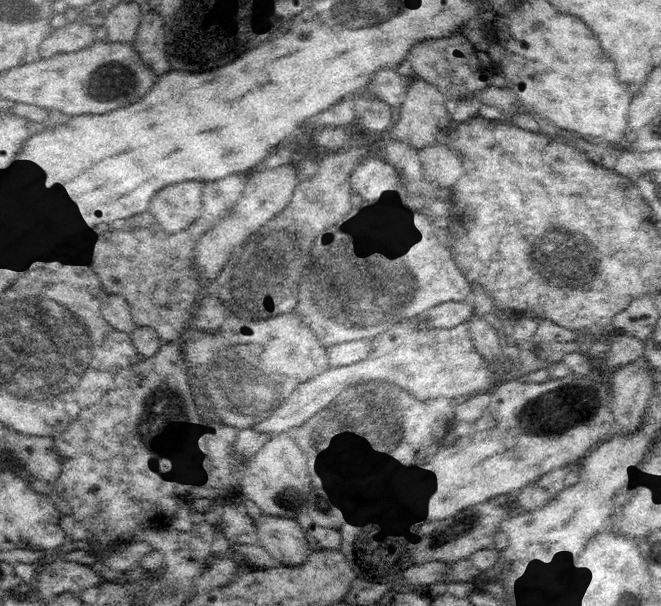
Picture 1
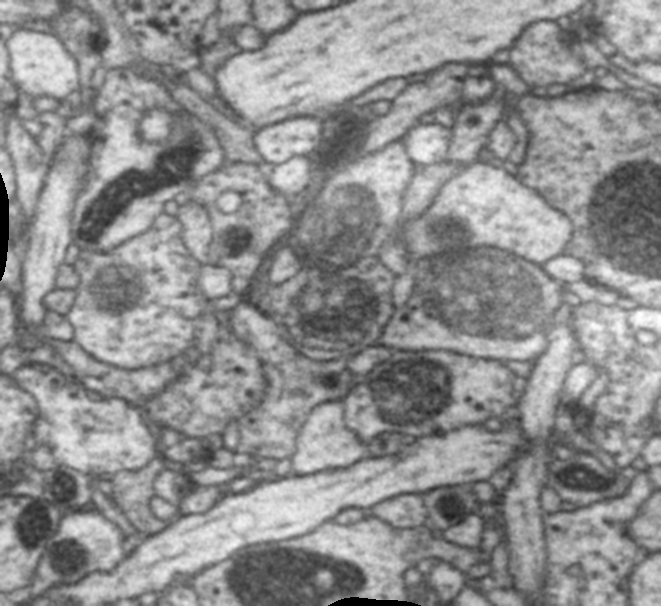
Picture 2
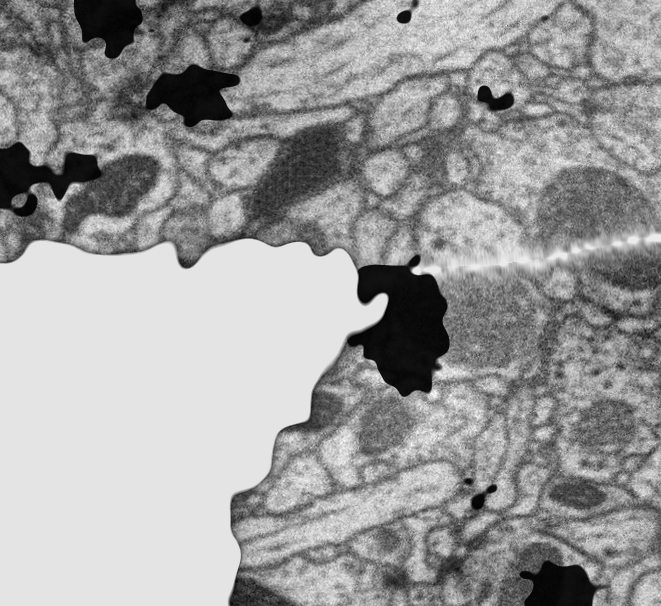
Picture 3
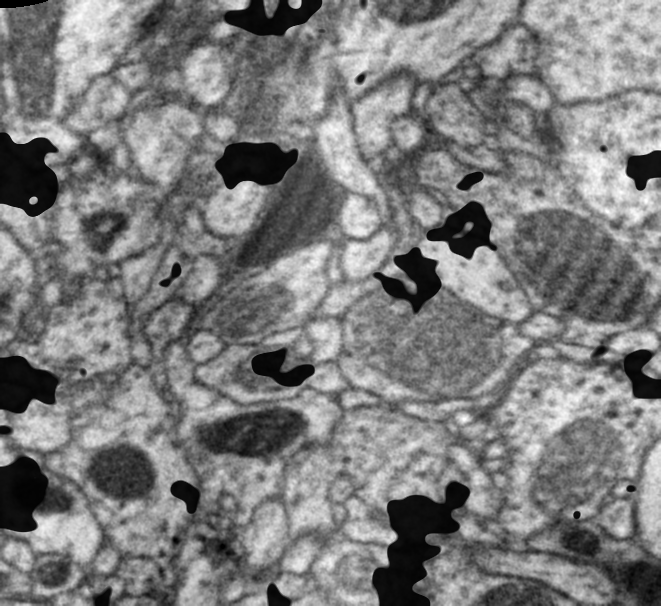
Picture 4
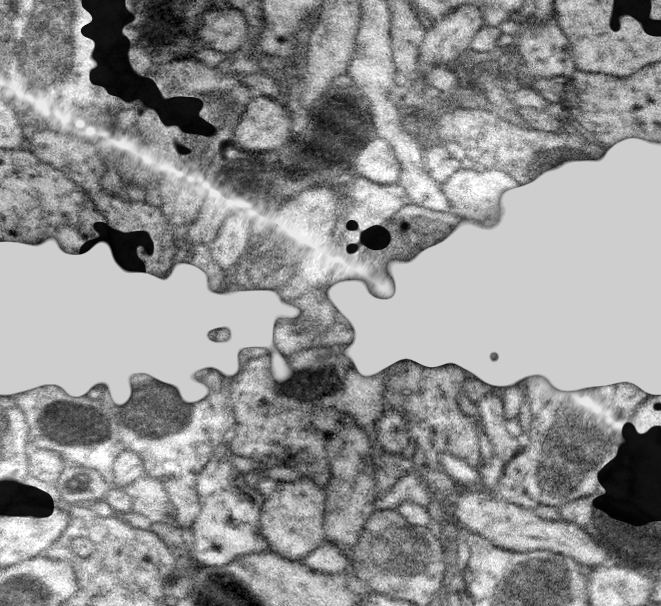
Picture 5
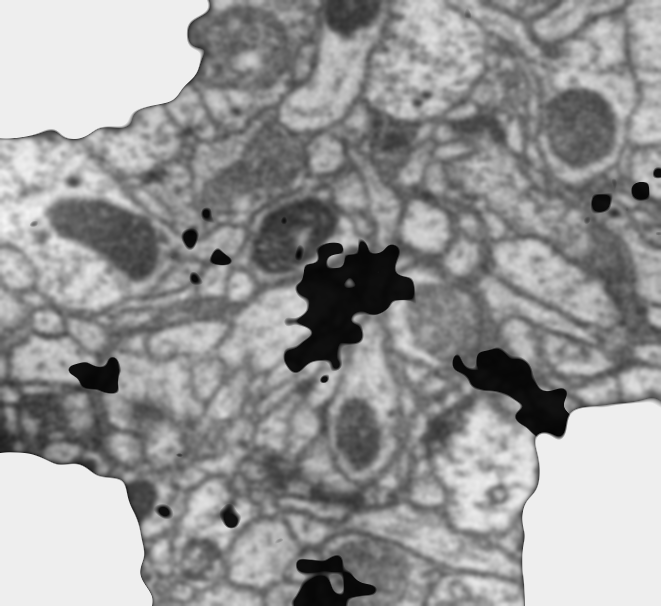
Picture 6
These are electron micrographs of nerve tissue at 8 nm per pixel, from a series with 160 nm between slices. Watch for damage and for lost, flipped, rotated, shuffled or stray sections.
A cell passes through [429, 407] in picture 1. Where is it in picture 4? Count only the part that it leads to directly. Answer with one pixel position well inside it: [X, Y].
[394, 459]

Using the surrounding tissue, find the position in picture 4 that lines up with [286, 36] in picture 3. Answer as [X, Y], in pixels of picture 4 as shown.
[255, 58]

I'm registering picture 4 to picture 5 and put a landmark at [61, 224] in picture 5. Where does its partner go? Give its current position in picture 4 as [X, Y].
[19, 287]

